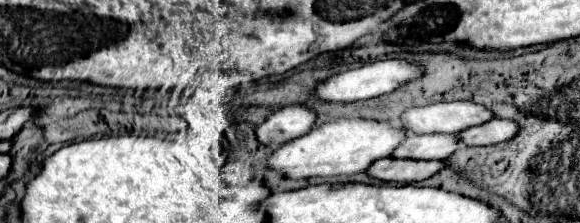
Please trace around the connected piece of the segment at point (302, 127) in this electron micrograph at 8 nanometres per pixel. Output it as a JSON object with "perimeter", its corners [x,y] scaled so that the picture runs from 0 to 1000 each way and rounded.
{"perimeter":[[[519,471],[488,480],[464,516],[443,578],[443,632],[457,659],[481,659],[502,623],[526,605],[547,543],[547,516]]]}

